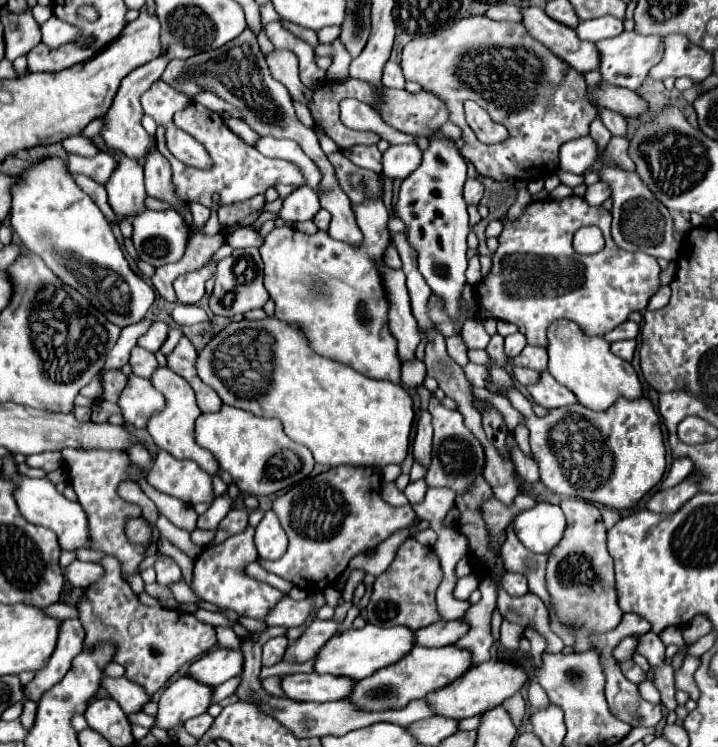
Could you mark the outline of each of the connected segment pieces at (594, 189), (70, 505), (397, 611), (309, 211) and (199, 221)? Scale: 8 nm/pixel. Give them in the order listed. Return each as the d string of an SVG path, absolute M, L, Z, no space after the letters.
M595 183L595 185L589 185L587 187L587 195L585 195L585 201L589 205L601 205L605 199L609 197L609 187L605 187L605 183Z
M11 453L7 457L3 457L1 475L15 485L13 497L17 501L17 507L19 507L21 515L29 523L49 527L59 537L61 549L75 551L75 549L85 549L87 547L87 515L77 501L69 501L67 497L63 497L49 479L31 479L31 477L21 475Z
M407 539L399 547L391 567L375 579L371 601L365 607L365 619L377 627L407 625L415 631L441 621L441 615L437 613L435 605L435 589L441 583L441 575L443 571L435 551L417 543L415 539Z
M295 189L289 197L283 199L283 207L277 213L283 221L307 221L321 209L315 189Z
M189 203L189 209L195 215L195 227L203 229L207 219L209 219L209 209L205 205L201 205L201 203Z

